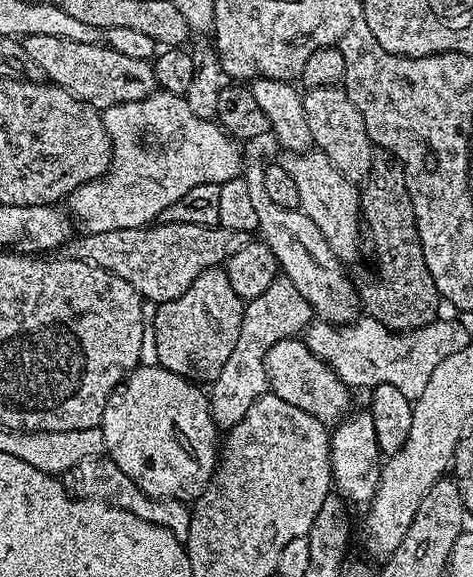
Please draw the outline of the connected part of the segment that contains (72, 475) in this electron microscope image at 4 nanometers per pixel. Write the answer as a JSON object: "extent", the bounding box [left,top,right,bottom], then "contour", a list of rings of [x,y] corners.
{"extent":[60,456,190,540],"contour":[[[87,456],[87,460],[79,460],[75,468],[60,475],[60,480],[67,493],[74,498],[94,498],[106,502],[115,508],[123,508],[123,512],[139,516],[139,520],[167,528],[176,538],[184,540],[187,536],[190,507],[184,502],[176,502],[174,498],[152,498],[138,488],[135,480],[131,480],[131,476],[127,476],[127,472],[123,472],[123,468],[119,468],[119,464],[115,464],[108,456]]]}

